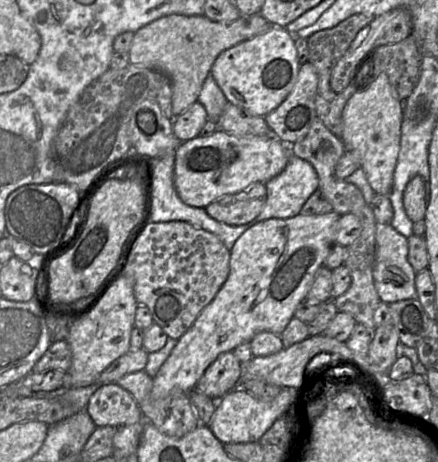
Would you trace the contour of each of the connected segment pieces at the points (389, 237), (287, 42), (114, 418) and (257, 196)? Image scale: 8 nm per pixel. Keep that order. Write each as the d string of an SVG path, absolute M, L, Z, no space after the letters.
M388 223L376 224L376 252L373 265L374 285L379 298L385 303L417 298L416 272L408 261L408 239Z
M271 26L264 33L223 51L213 63L210 75L231 104L264 118L289 95L299 69L294 37L286 28Z
M118 383L101 386L91 396L85 410L98 427L121 427L144 421L134 397Z
M254 183L246 189L221 197L205 210L213 219L231 226L248 224L263 210L267 201L264 183Z

